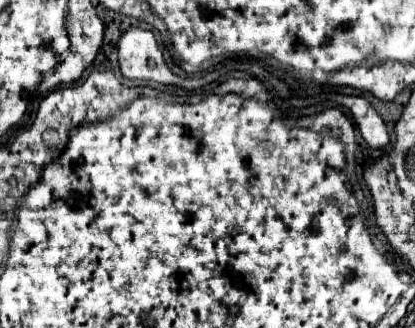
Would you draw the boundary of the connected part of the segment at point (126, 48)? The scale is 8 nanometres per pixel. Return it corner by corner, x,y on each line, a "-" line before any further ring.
131,27
121,35
117,49
119,49
119,69
123,77
157,81
165,85
177,85
181,81
165,65
159,43
151,31

